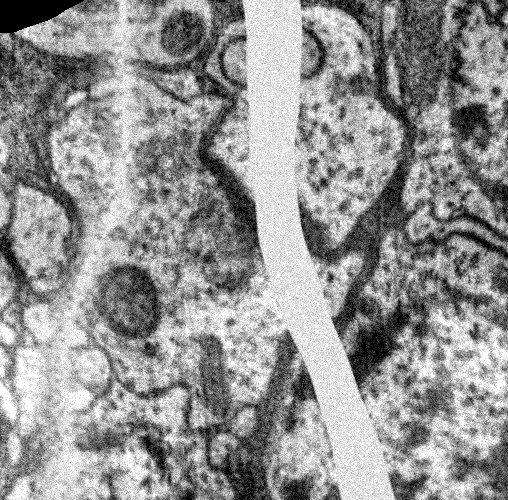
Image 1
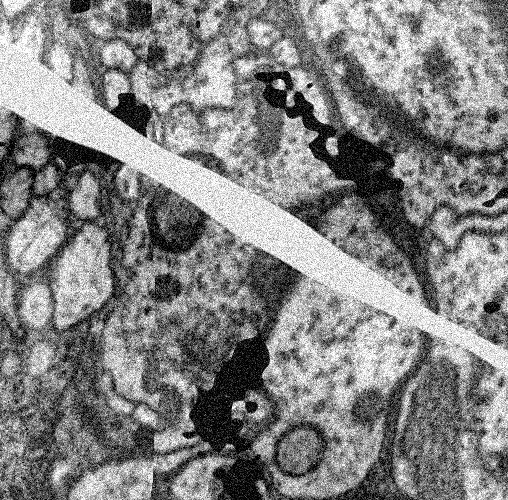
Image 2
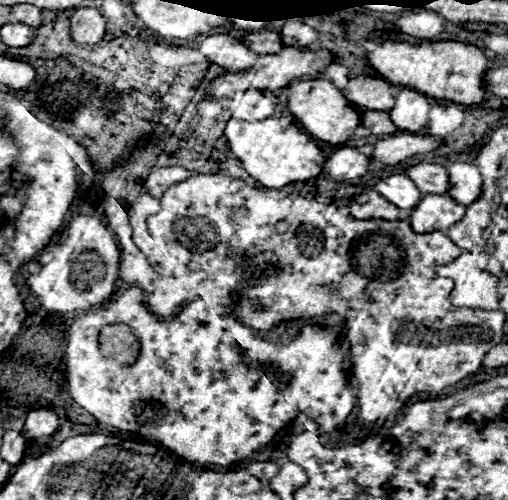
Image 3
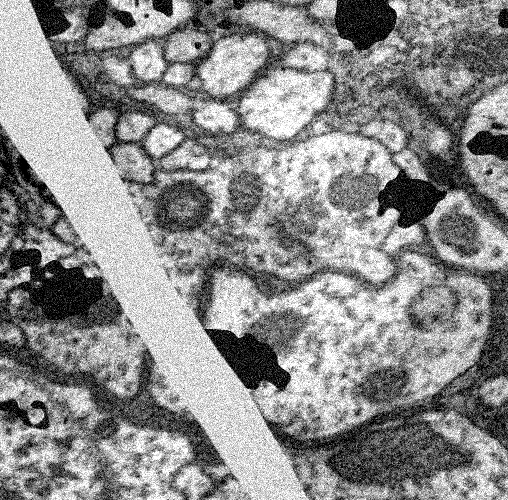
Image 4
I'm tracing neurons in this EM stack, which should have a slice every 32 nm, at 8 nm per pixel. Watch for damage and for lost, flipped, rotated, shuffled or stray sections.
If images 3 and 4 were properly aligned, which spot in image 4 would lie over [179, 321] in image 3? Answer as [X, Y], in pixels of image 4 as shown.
[358, 292]

